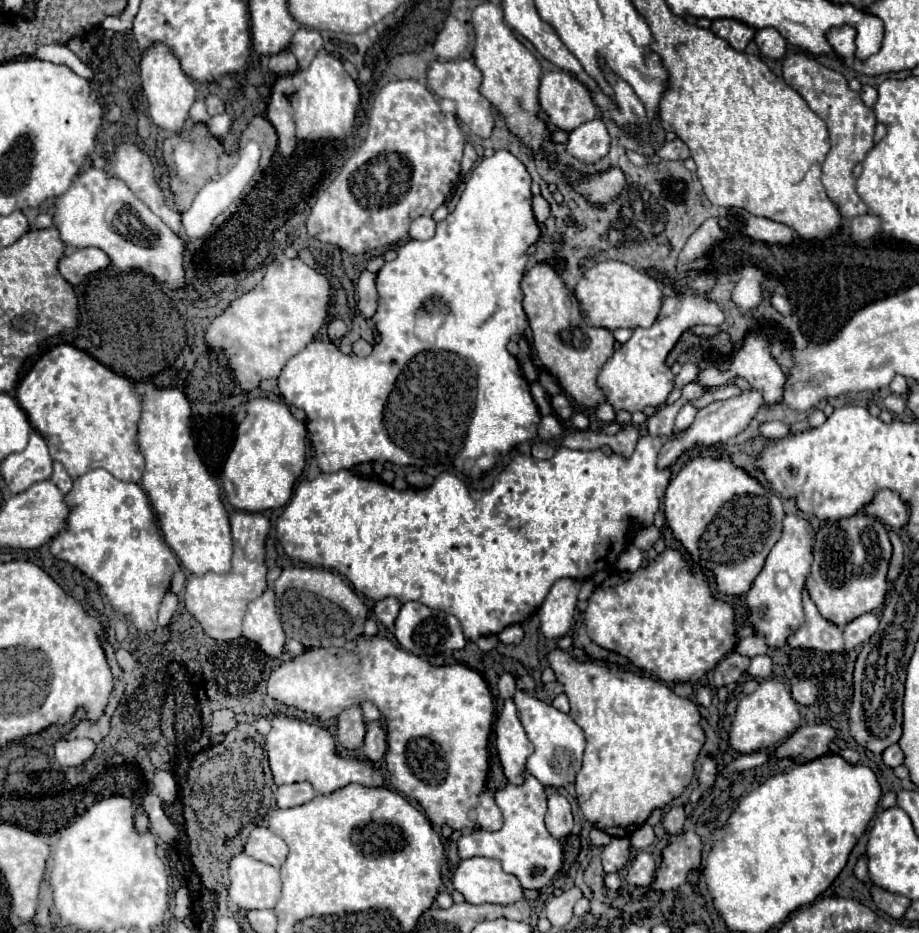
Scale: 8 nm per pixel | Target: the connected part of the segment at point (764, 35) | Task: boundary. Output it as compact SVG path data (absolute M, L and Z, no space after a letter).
M760 28L756 30L756 44L760 52L772 60L778 60L786 52L786 40L780 36L776 28Z

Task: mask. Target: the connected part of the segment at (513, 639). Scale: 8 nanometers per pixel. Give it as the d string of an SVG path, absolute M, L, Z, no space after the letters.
M512 624L504 632L498 634L498 640L504 644L520 644L522 638L524 638L524 630L518 624Z

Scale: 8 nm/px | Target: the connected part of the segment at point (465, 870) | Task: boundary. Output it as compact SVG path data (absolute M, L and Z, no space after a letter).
M468 858L458 864L452 876L452 888L464 896L468 904L514 904L522 896L520 882L514 876L508 876L498 860L488 858Z

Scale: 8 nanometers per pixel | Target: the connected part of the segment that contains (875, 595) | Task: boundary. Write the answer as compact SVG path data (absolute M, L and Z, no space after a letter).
M856 514L838 522L820 526L814 544L812 574L808 578L808 594L818 612L836 626L846 626L854 618L884 606L888 592L888 564L892 544L880 520L868 514Z

